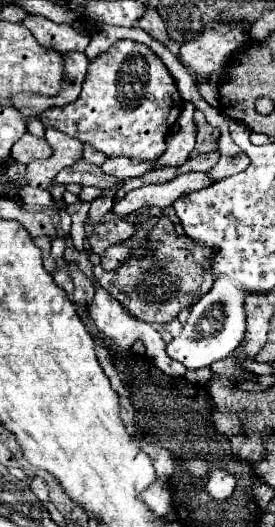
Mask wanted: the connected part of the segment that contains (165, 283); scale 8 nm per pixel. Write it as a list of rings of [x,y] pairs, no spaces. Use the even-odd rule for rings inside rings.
[[[160,217],[156,227],[148,233],[148,245],[156,249],[154,255],[132,257],[116,271],[104,271],[102,265],[94,265],[92,273],[100,285],[136,319],[146,323],[168,323],[180,313],[180,309],[194,305],[210,291],[214,277],[210,273],[208,249],[202,249],[186,235],[178,235],[172,221],[166,217]]]

